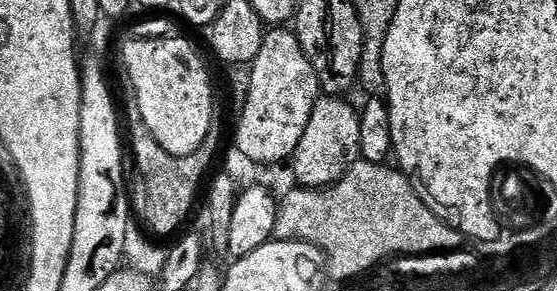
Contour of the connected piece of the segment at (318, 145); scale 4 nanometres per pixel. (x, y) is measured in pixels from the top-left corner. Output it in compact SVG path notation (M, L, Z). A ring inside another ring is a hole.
M327 94L319 99L313 106L313 114L309 118L309 126L305 126L305 134L301 134L293 165L295 164L298 183L308 190L322 190L336 184L361 159L360 109L354 108L343 98L339 94Z

